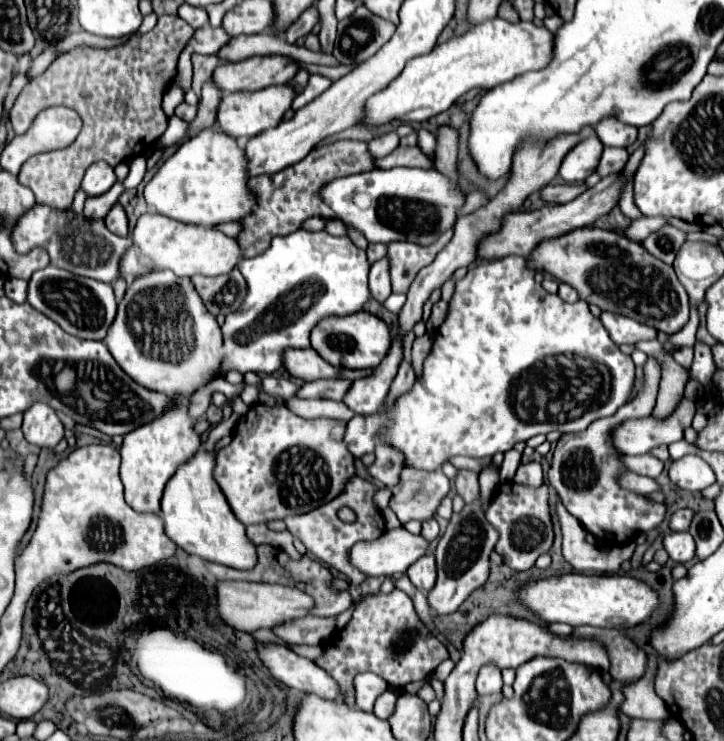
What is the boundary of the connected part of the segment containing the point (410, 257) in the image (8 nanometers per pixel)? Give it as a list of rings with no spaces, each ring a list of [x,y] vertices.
[[[452,230],[444,232],[434,244],[418,246],[412,242],[392,242],[388,244],[388,260],[390,260],[390,278],[392,278],[392,292],[406,294],[416,274],[428,266],[436,254],[452,240]]]

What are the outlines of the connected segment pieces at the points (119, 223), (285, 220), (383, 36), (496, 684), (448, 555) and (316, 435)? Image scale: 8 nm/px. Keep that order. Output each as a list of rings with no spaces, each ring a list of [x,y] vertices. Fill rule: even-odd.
[[[114,204],[114,208],[108,212],[106,226],[118,236],[128,236],[128,216],[120,204]]]
[[[336,140],[332,144],[312,148],[306,158],[276,174],[260,174],[252,178],[248,186],[258,194],[258,204],[254,212],[242,220],[244,230],[238,236],[238,242],[242,246],[244,258],[262,254],[270,246],[270,240],[274,236],[286,236],[296,232],[306,218],[312,218],[312,216],[336,218],[336,214],[332,214],[332,208],[324,206],[324,202],[316,198],[316,190],[320,190],[320,186],[324,186],[324,182],[330,182],[332,178],[352,176],[368,170],[376,170],[376,162],[374,162],[374,156],[368,154],[366,142]]]
[[[360,6],[350,18],[338,22],[338,38],[332,56],[340,64],[362,64],[374,56],[394,34],[396,26]]]
[[[484,666],[480,668],[480,674],[476,678],[476,690],[478,694],[492,694],[502,690],[502,674],[496,670],[496,666]]]
[[[490,468],[480,472],[480,498],[472,504],[466,504],[460,512],[454,512],[446,526],[446,532],[440,536],[434,552],[438,564],[438,578],[436,578],[436,586],[428,594],[428,604],[432,614],[440,614],[440,616],[454,614],[458,606],[470,596],[470,592],[480,588],[486,582],[490,572],[490,554],[498,542],[498,534],[494,526],[486,520],[482,504],[490,500],[498,484],[500,478],[496,470]]]
[[[256,402],[250,410],[238,420],[232,442],[216,452],[216,466],[214,466],[214,480],[218,482],[220,490],[224,492],[232,512],[244,524],[266,524],[270,520],[282,520],[294,514],[306,514],[332,498],[340,496],[346,482],[356,476],[354,456],[344,446],[344,420],[332,418],[300,418],[290,412],[284,404],[266,406]]]

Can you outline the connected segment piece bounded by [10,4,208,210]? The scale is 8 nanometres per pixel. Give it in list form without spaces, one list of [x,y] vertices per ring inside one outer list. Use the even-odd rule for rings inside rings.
[[[182,4],[178,16],[160,16],[150,32],[136,32],[118,48],[78,46],[56,58],[44,74],[32,78],[22,90],[10,110],[10,122],[16,134],[24,134],[36,114],[50,106],[74,108],[84,122],[80,136],[68,148],[36,154],[20,168],[18,180],[34,192],[38,204],[48,204],[60,210],[68,208],[80,188],[80,178],[84,178],[84,170],[88,170],[90,164],[106,160],[110,166],[116,166],[128,156],[146,154],[164,134],[168,116],[160,106],[162,94],[176,76],[178,56],[194,34],[192,28],[208,24],[206,10],[190,4]]]

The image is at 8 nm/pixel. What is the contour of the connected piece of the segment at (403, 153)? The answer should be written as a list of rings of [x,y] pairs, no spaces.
[[[398,146],[390,156],[384,156],[378,160],[380,168],[394,168],[394,166],[418,166],[418,168],[432,168],[434,162],[428,162],[424,158],[424,152],[418,150],[418,146]]]

